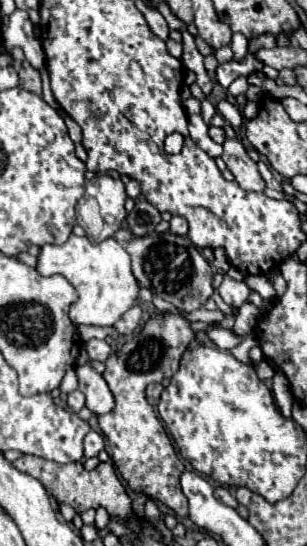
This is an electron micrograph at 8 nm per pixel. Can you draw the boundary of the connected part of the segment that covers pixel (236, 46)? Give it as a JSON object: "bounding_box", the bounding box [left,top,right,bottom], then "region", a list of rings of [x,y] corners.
{"bounding_box":[231,33,247,59],"region":[[[233,33],[231,45],[233,45],[233,53],[235,53],[233,59],[243,59],[247,53],[247,37],[243,33]]]}

